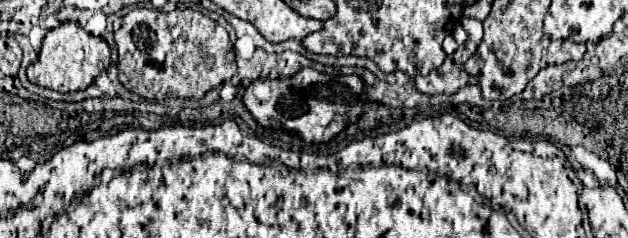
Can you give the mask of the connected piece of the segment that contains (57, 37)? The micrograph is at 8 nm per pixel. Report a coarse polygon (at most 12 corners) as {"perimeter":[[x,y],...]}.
{"perimeter":[[66,21],[28,65],[30,83],[80,91],[110,65],[102,37]]}

